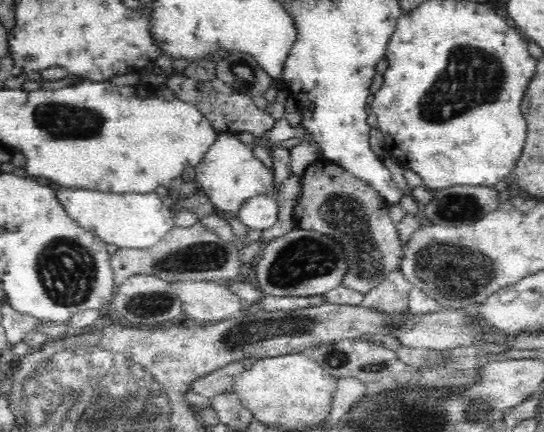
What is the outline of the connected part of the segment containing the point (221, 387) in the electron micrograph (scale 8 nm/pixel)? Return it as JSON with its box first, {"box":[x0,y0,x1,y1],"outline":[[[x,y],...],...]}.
{"box":[191,361,244,399],"outline":[[[234,361],[229,365],[205,374],[191,382],[194,393],[212,399],[214,396],[224,393],[234,393],[234,378],[244,372],[242,361]]]}

